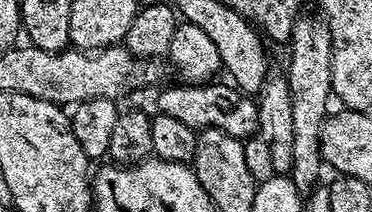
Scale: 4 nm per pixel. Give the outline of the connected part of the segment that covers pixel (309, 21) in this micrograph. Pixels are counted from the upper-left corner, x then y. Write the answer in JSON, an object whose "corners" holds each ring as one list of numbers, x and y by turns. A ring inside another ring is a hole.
{"corners":[[300,16,295,19,295,26,291,29,289,47,291,46,291,63,287,66,285,77,291,88,291,103,293,104,293,164,289,175,291,183,297,187,300,194,307,196,316,189,319,177,325,171,323,153,321,152,321,128,328,117,327,101,332,101,331,88,331,32,328,23,322,17,306,18]]}

